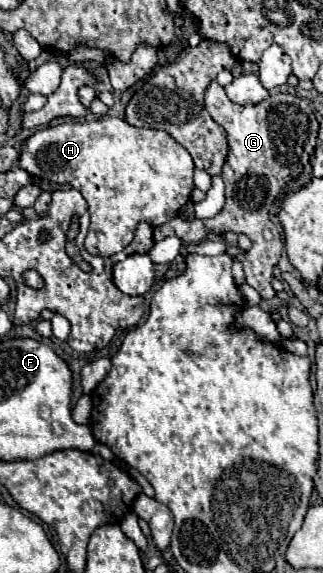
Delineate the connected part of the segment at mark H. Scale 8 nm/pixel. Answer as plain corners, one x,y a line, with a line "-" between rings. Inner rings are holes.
109,115
37,131
25,141
17,167
51,183
69,183
87,199
91,227
85,249
99,257
121,253
133,241
139,221
159,227
173,219
195,187
193,159
171,135
157,129
139,129

